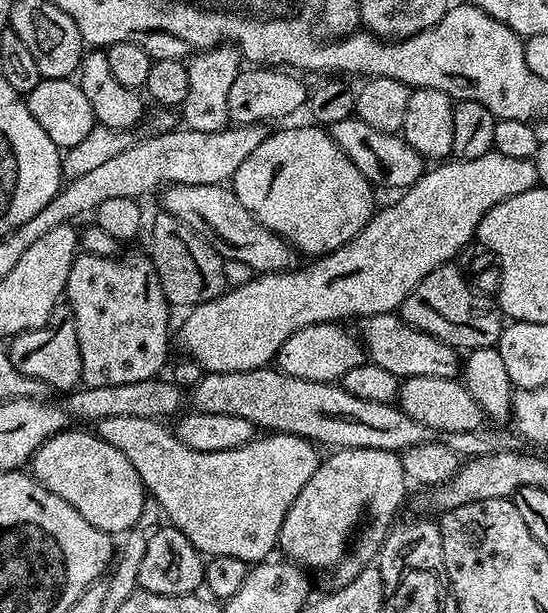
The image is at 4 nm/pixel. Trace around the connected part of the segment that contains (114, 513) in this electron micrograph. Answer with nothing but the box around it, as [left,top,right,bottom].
[29,429,145,533]

